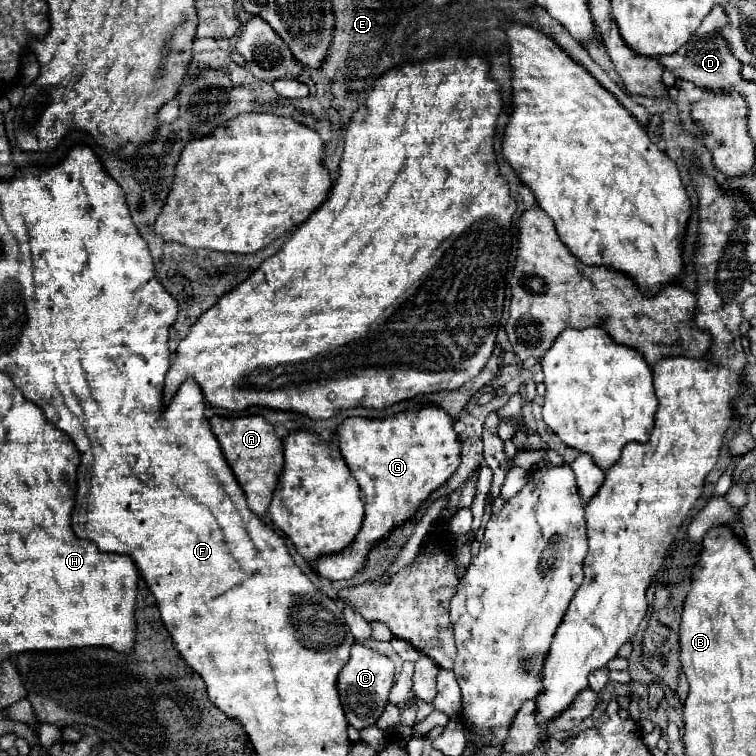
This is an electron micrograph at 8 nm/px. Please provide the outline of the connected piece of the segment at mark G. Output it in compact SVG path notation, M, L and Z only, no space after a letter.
M424 404L414 410L400 412L386 420L348 418L340 424L340 428L338 428L340 450L342 450L342 456L344 456L348 468L352 470L352 476L356 478L356 482L360 484L360 490L364 494L366 518L364 518L364 524L360 528L356 540L346 550L342 550L338 554L322 556L320 560L316 560L316 570L320 576L324 576L328 580L352 578L356 572L360 572L364 568L368 552L374 546L378 546L378 542L386 540L386 536L394 528L404 526L408 520L412 520L416 516L418 508L428 500L428 496L434 490L438 490L444 482L450 480L450 476L460 466L460 448L462 448L452 424L454 424L454 420L442 408L438 408L434 404Z

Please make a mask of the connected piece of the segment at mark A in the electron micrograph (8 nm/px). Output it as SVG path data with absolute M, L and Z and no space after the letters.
M214 416L210 420L210 426L214 428L214 436L220 442L222 454L226 462L230 464L236 480L240 482L246 498L248 498L248 508L262 516L272 500L274 488L278 484L278 478L282 474L282 440L276 436L274 426L266 422L262 416L244 416L244 418L218 418Z

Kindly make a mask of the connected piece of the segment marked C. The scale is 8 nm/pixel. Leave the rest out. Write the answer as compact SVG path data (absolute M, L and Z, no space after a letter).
M352 644L350 660L342 668L338 678L338 692L350 726L354 726L356 730L374 726L388 704L388 694L392 684L394 684L394 662L372 648L366 648L362 644Z

